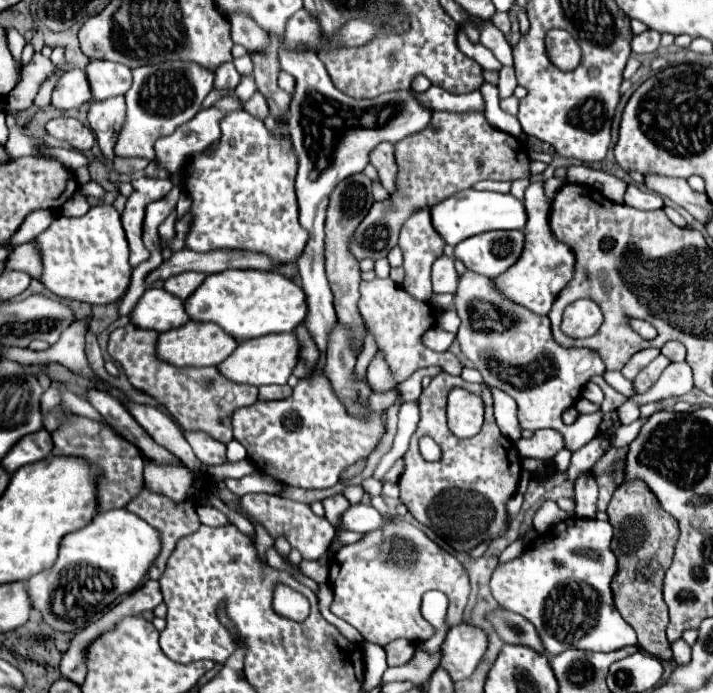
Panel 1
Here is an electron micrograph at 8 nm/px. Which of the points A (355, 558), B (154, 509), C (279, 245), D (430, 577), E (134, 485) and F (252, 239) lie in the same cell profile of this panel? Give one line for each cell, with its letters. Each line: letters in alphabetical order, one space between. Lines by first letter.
A D
B
C F
E

